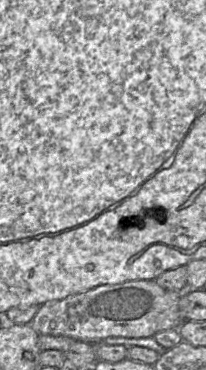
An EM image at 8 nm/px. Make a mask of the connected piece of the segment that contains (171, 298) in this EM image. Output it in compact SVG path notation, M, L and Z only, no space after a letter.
M155 280L101 285L40 305L29 325L38 335L66 336L85 343L100 343L114 337L154 337L158 332L178 329L184 322L179 308L181 293L164 289Z

